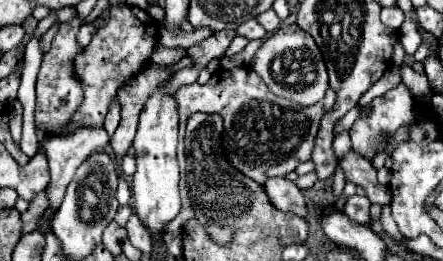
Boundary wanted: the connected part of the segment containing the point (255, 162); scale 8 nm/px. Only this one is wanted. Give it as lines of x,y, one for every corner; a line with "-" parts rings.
241,66
241,68
231,68
231,70
217,70
211,74
207,84
189,84
189,86
181,86
175,94
177,102
179,102
179,137
177,148
177,159
181,173
181,181
179,182
179,191
183,198
183,208
181,208
177,218
167,224
167,234
177,234
177,226
183,226
189,218
193,218
193,210
189,204
189,196
186,182
186,159
185,159
185,128
187,118
193,112
219,112
223,114
223,124
225,124
225,134
223,134
223,148
227,158
231,160
231,164
241,170
245,176
257,180
259,184
263,184
267,178
271,176
287,176
289,172
293,172
297,168
297,164
305,162
311,158
313,152
313,144
315,144
315,136
321,124
323,114
335,104
335,92
327,90
323,100
317,102
315,106
299,106
295,102
289,102
285,98
275,96
273,92
269,92
269,88
263,84
263,80
255,74
253,68
249,66

